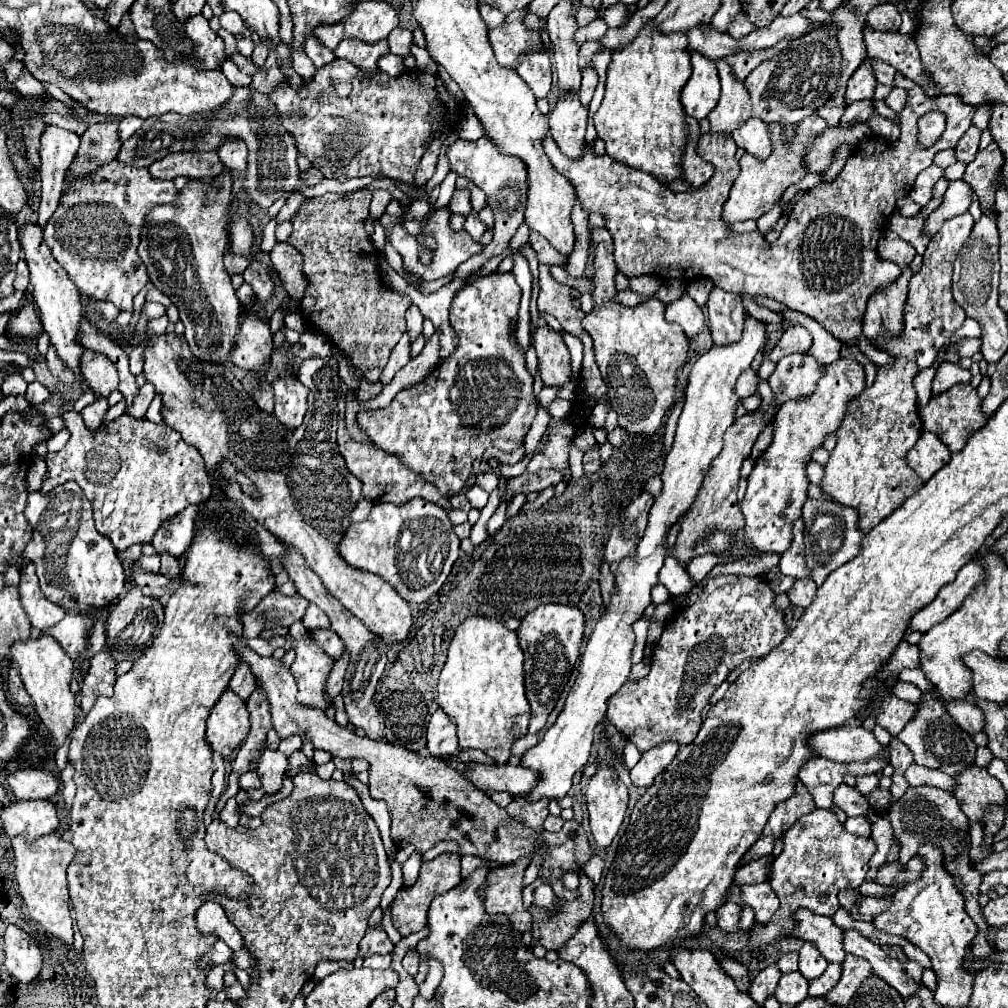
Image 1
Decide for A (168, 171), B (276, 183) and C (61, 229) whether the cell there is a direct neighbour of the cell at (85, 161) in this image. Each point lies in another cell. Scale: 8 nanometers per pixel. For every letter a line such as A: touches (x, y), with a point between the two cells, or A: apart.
A: apart
B: touches (118, 151)
C: touches (92, 171)

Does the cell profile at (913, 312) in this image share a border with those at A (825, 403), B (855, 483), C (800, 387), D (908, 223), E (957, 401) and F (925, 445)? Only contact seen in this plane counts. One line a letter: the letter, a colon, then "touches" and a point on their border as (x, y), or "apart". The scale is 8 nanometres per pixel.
A: apart
B: touches (909, 358)
C: apart
D: touches (926, 246)
E: apart
F: apart

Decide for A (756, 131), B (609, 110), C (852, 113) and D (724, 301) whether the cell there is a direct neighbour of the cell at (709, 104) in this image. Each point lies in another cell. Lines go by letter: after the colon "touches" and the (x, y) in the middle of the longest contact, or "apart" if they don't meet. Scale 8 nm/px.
A: apart
B: touches (685, 84)
C: apart
D: apart

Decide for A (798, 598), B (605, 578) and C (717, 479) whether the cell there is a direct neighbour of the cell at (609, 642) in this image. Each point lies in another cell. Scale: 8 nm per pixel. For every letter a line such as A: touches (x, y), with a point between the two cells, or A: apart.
A: apart
B: touches (612, 591)
C: touches (710, 464)

